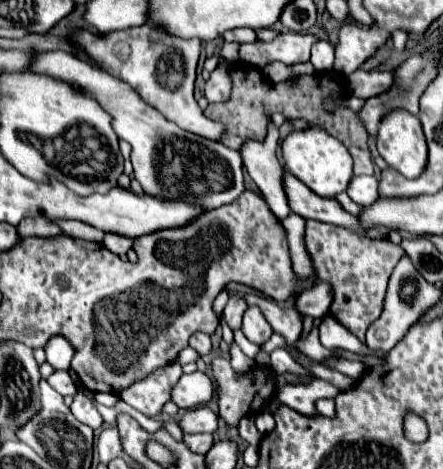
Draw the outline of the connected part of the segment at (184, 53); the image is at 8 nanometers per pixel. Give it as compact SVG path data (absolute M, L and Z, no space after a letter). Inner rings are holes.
M142 25L142 27L124 29L124 31L114 31L108 35L96 35L96 33L78 29L78 31L74 31L74 43L82 51L86 51L92 59L96 59L104 71L130 83L148 105L152 105L154 109L164 113L164 117L168 117L176 125L188 129L190 133L196 133L200 137L208 137L214 141L218 141L222 137L222 133L224 133L222 125L204 117L204 113L200 111L200 107L194 99L194 81L196 81L196 65L198 65L198 57L200 57L200 41L174 39L164 33L152 31L150 25ZM170 53L176 53L176 57L178 57L176 61L180 61L180 67L178 67L178 63L176 63L176 67L172 67L172 63L170 63L170 87L166 87L164 83L160 83L158 65Z

